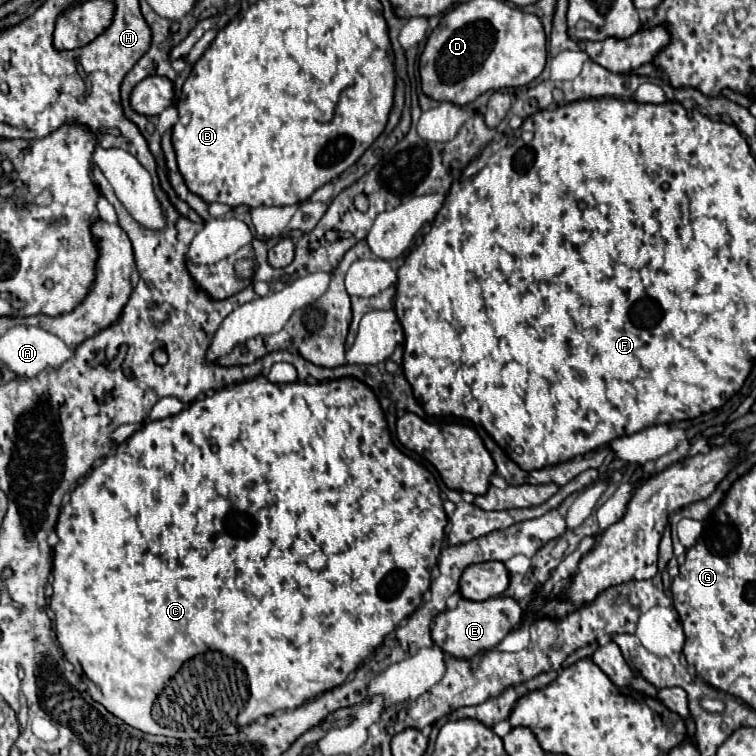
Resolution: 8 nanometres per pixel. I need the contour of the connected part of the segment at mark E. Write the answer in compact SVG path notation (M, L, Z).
M507 596L489 598L483 602L473 602L461 598L455 610L445 610L435 618L435 626L431 630L433 642L449 656L467 660L479 652L493 650L513 628L517 628L523 620L523 610L519 602Z

